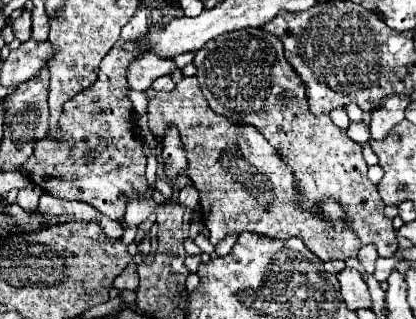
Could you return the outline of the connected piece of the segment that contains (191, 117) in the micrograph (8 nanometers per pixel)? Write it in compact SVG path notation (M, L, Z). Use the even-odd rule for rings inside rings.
M184 76L172 92L156 92L156 90L146 90L148 96L148 116L150 116L150 130L152 134L160 140L168 124L176 124L182 136L184 150L188 154L188 178L198 184L200 192L200 208L202 208L202 218L206 228L210 230L210 242L218 244L232 232L256 232L268 238L280 238L288 240L292 236L300 238L310 252L314 252L320 260L346 260L346 258L356 258L358 250L362 248L360 238L342 222L346 216L342 204L334 198L326 198L318 204L320 214L314 214L310 210L300 208L300 194L294 182L292 168L280 158L278 150L268 144L268 140L252 126L242 126L226 116L220 116L210 110L206 98L202 96L202 90L198 86L196 76ZM324 222L334 224L332 228L324 226Z

